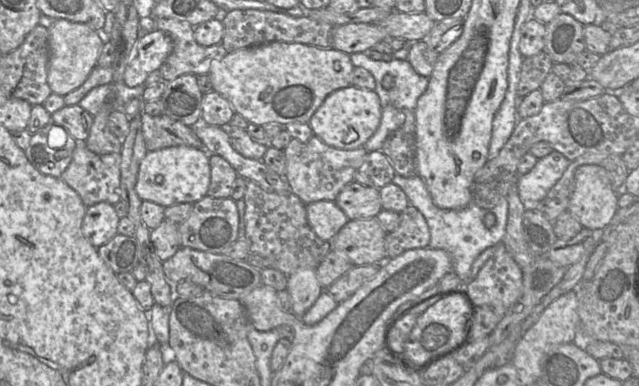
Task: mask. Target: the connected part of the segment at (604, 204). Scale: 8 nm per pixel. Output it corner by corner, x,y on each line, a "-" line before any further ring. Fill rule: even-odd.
596,164
581,165
575,173
575,187
570,196
568,211
579,220
583,228
604,229
619,209
618,198
605,168

